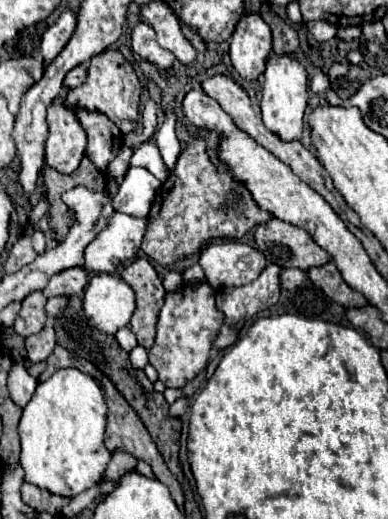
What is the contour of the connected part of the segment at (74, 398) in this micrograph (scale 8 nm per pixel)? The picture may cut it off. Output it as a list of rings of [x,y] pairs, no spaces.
[[[62,369],[48,381],[42,381],[30,403],[24,407],[18,427],[22,441],[20,465],[26,473],[24,481],[68,499],[90,489],[92,483],[98,483],[112,459],[112,453],[102,443],[102,415],[106,415],[106,403],[102,401],[96,381],[90,375],[84,375],[78,369]]]

